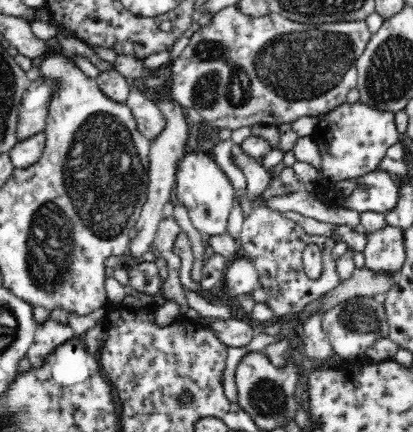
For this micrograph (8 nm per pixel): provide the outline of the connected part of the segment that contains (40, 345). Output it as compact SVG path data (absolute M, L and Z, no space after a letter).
M49 316L44 322L38 322L35 339L26 352L31 366L40 366L48 358L48 354L52 354L56 347L67 343L74 336L76 334L67 322L61 322Z

